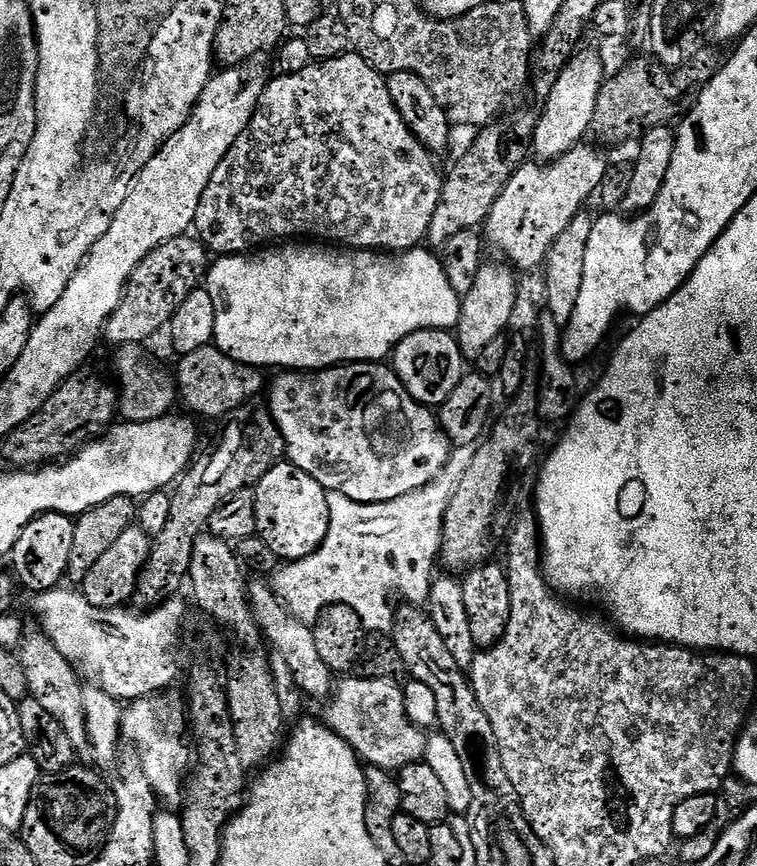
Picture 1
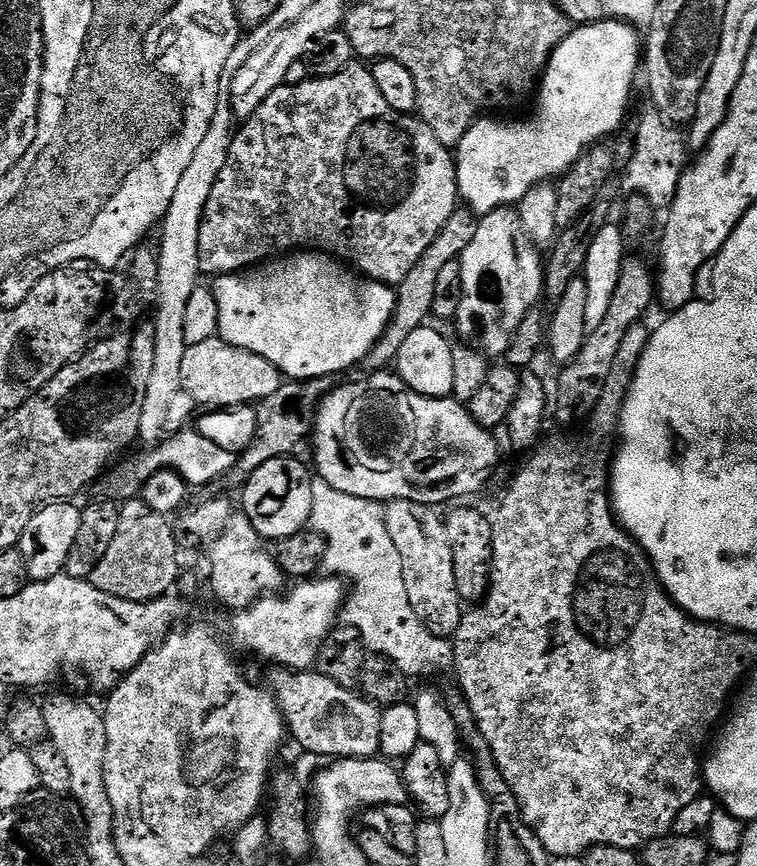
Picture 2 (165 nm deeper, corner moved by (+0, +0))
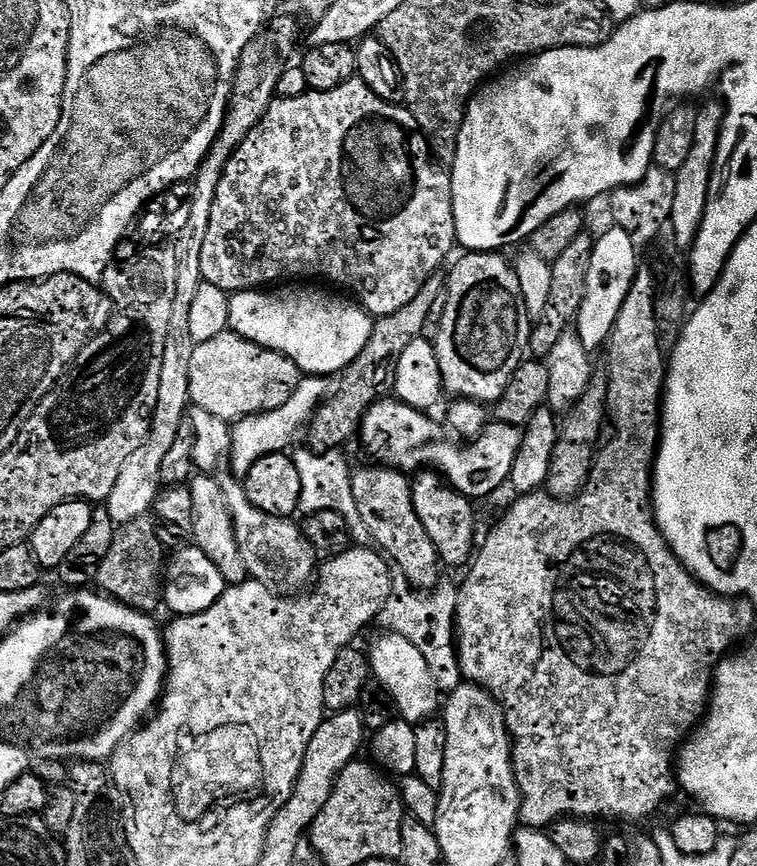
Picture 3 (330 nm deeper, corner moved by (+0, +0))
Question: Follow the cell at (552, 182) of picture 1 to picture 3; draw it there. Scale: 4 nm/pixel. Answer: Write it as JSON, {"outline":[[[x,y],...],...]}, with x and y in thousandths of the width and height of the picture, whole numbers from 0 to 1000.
{"outline":[[[643,290],[610,297],[592,323],[589,319],[587,361],[573,396],[588,454],[650,469],[663,460],[674,436],[692,419],[705,374],[690,349],[680,308],[661,297],[664,294]]]}

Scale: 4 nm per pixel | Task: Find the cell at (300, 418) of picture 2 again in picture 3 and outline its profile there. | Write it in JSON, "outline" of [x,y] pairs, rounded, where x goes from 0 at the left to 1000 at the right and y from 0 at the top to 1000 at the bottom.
{"outline":[[[571,318],[560,326],[557,335],[552,335],[552,339],[547,339],[544,349],[536,349],[536,353],[531,353],[531,358],[526,358],[514,365],[503,365],[493,373],[489,381],[489,390],[483,395],[483,404],[478,404],[478,409],[473,409],[473,413],[468,413],[468,418],[461,425],[456,425],[448,435],[449,445],[437,449],[436,456],[429,461],[428,465],[412,483],[411,490],[404,495],[404,505],[413,518],[417,520],[443,520],[449,517],[460,507],[472,502],[476,485],[483,478],[483,473],[490,467],[495,467],[498,462],[511,458],[515,449],[520,443],[520,431],[523,419],[531,409],[531,404],[536,404],[536,400],[542,400],[542,395],[556,391],[563,376],[563,367],[568,367],[568,358],[573,355],[573,349],[583,345],[584,342],[584,323],[580,318]]]}

